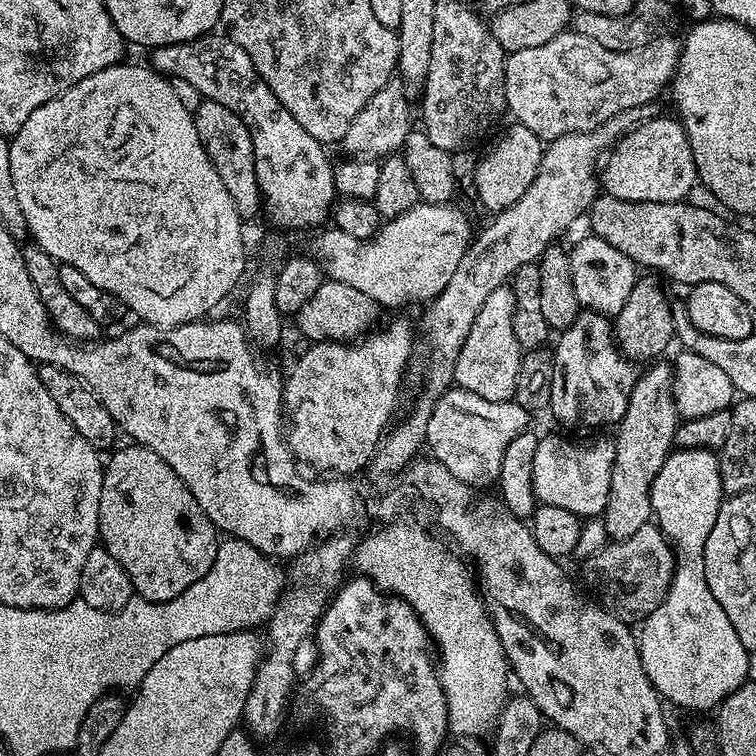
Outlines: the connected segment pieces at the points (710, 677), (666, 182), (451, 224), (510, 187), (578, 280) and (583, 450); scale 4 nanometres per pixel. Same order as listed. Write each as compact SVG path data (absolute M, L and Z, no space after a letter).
M682 448L673 451L666 459L662 470L652 483L652 510L657 527L675 551L675 568L667 596L643 621L642 634L639 633L640 660L652 687L665 700L672 701L692 710L708 710L719 707L721 701L743 685L749 676L750 653L742 646L734 626L719 606L705 580L704 546L718 510L725 499L723 482L720 481L720 461L715 451L707 448Z
M660 116L657 120L645 119L636 125L632 131L621 136L612 145L607 153L604 168L602 164L602 184L606 187L607 195L614 198L622 198L630 202L662 202L663 204L675 204L683 201L684 196L692 187L697 187L698 177L694 166L694 154L690 150L690 142L684 133L684 125L677 119L667 120Z
M423 202L414 205L401 216L389 219L371 240L359 240L350 234L342 234L342 230L335 226L325 227L320 234L310 252L325 277L346 286L354 286L354 290L362 290L362 294L374 298L385 309L400 308L415 300L430 302L434 299L446 286L446 282L450 282L454 270L458 270L458 262L462 262L462 254L468 252L469 243L474 236L474 232L468 229L467 218L462 213L455 212L452 206Z
M518 122L510 124L510 128L501 136L500 140L483 156L476 168L474 182L476 192L484 207L488 208L489 213L495 214L504 211L514 202L520 200L534 180L543 156L544 144L539 140L533 131L528 130Z
M585 234L573 248L570 248L568 261L574 294L581 309L615 318L623 310L631 290L634 289L638 279L638 265L629 256L622 254L622 250L614 250L610 242L591 234Z
M540 436L540 445L534 454L534 470L532 471L532 489L536 492L537 501L541 505L562 507L572 511L579 518L596 518L603 513L610 494L610 478L614 466L615 443L608 440L588 440L579 444L576 440L567 440L564 436Z

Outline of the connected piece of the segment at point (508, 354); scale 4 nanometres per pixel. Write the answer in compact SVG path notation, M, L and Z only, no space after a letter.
M505 286L494 290L482 302L482 310L478 310L478 318L474 318L470 334L466 334L466 342L456 359L455 387L470 390L470 394L478 394L486 402L511 400L516 394L521 355L520 343L514 336L514 294L511 287Z

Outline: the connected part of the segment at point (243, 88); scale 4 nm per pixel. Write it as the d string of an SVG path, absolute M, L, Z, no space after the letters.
M205 34L196 40L151 49L152 71L165 78L190 82L190 86L194 86L194 90L203 99L222 102L226 110L234 110L234 114L242 118L254 146L254 170L260 187L263 215L268 215L280 228L319 229L329 219L338 196L334 186L334 164L333 161L328 161L328 156L324 153L327 152L325 145L310 138L310 134L306 134L306 130L302 130L302 126L294 122L294 114L290 114L290 110L286 110L286 106L282 106L282 102L274 98L270 86L262 82L254 62L250 62L250 54L246 54L246 50L242 50L242 46L238 46L238 42L231 40L227 34L216 35Z

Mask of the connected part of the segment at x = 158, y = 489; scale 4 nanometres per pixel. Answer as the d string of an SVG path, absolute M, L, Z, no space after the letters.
M139 446L128 447L132 448L117 447L115 451L111 453L113 456L110 457L109 460L106 460L104 481L102 482L102 498L100 499L99 539L102 541L102 547L104 547L111 556L118 558L122 570L128 572L128 577L132 583L135 595L139 597L139 599L152 600L156 604L161 604L170 598L174 598L178 594L182 594L182 590L194 586L194 582L198 582L198 578L202 578L202 574L206 574L206 570L210 570L210 566L214 562L214 554L216 553L216 545L218 543L218 529L215 524L209 522L207 514L202 510L202 506L198 506L194 494L190 494L190 490L182 482L182 478L178 478L178 474L174 474L174 470L170 470L170 466L166 466L166 462L162 462L162 458L158 458L158 454L154 454L154 450Z

